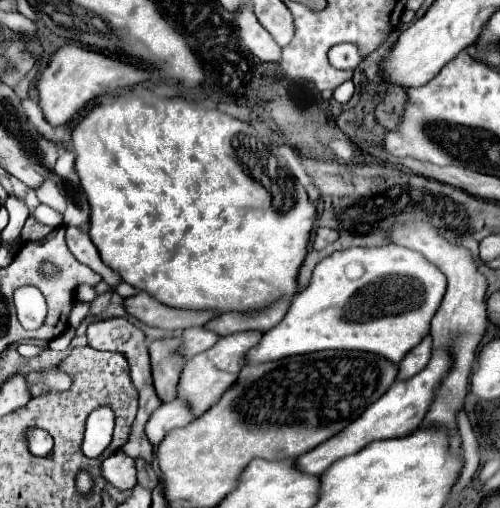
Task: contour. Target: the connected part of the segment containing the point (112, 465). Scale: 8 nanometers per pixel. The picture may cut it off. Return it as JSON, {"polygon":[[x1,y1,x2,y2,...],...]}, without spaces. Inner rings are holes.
{"polygon":[[120,450,108,456,100,472,106,482,110,482,116,490,130,490,136,484,136,468,134,468,134,458,124,456]]}

